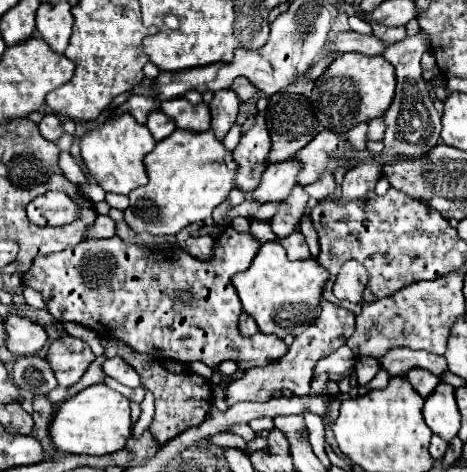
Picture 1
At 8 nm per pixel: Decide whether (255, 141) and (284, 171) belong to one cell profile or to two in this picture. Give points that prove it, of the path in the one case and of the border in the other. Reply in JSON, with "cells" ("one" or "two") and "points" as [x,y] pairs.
{"cells":"two","points":[[252,197],[255,195],[256,188],[260,187],[260,182],[263,180],[263,175],[266,171],[268,164]]}

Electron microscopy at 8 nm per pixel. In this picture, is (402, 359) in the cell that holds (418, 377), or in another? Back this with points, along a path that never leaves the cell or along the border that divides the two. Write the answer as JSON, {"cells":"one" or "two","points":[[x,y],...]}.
{"cells":"two","points":[[406,377],[406,374],[408,374],[408,372],[412,368],[424,368],[424,370],[429,370],[430,372],[432,372],[433,375],[439,377]]}

